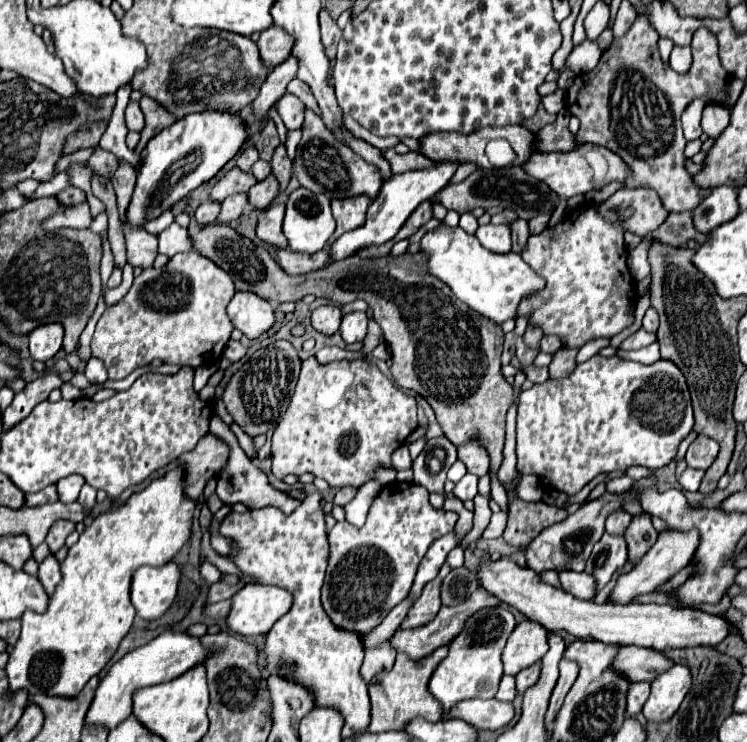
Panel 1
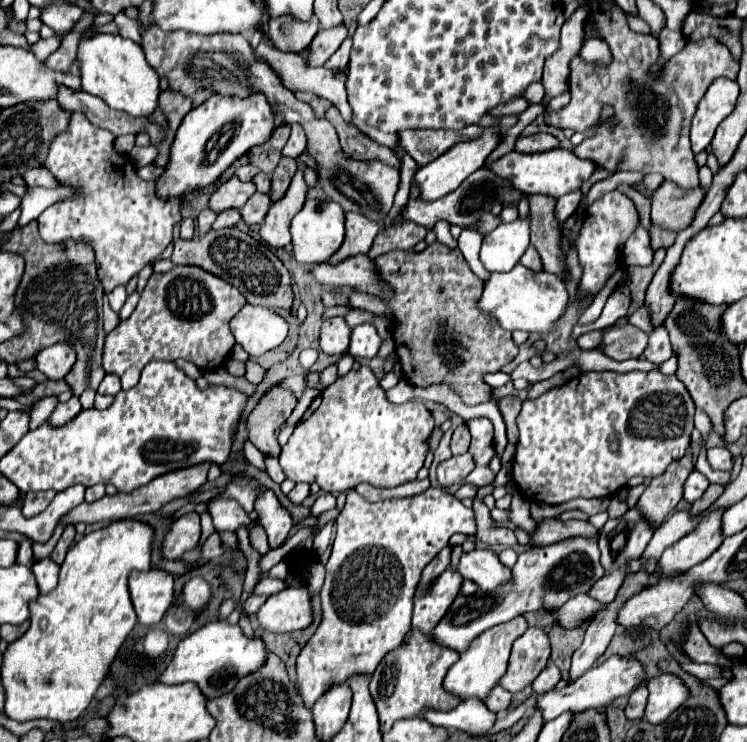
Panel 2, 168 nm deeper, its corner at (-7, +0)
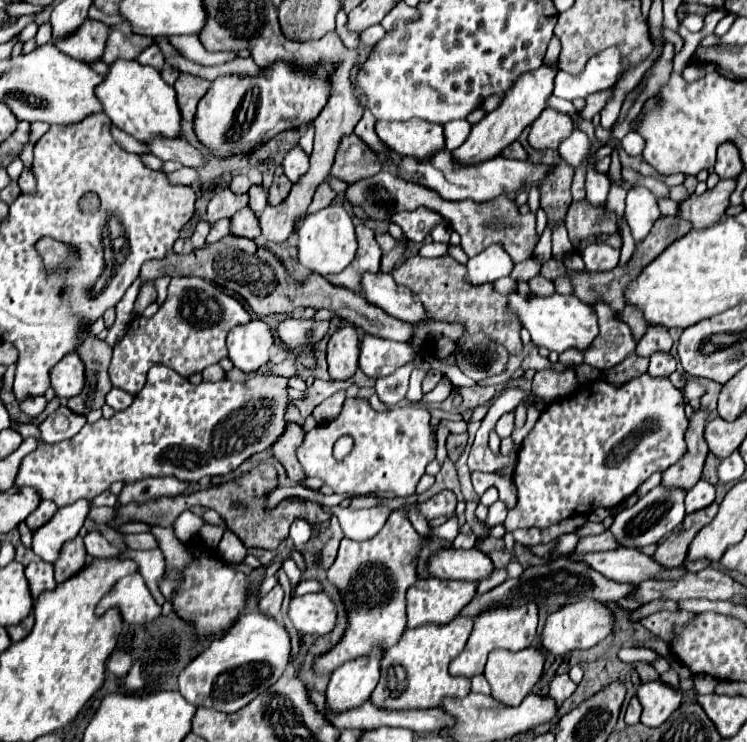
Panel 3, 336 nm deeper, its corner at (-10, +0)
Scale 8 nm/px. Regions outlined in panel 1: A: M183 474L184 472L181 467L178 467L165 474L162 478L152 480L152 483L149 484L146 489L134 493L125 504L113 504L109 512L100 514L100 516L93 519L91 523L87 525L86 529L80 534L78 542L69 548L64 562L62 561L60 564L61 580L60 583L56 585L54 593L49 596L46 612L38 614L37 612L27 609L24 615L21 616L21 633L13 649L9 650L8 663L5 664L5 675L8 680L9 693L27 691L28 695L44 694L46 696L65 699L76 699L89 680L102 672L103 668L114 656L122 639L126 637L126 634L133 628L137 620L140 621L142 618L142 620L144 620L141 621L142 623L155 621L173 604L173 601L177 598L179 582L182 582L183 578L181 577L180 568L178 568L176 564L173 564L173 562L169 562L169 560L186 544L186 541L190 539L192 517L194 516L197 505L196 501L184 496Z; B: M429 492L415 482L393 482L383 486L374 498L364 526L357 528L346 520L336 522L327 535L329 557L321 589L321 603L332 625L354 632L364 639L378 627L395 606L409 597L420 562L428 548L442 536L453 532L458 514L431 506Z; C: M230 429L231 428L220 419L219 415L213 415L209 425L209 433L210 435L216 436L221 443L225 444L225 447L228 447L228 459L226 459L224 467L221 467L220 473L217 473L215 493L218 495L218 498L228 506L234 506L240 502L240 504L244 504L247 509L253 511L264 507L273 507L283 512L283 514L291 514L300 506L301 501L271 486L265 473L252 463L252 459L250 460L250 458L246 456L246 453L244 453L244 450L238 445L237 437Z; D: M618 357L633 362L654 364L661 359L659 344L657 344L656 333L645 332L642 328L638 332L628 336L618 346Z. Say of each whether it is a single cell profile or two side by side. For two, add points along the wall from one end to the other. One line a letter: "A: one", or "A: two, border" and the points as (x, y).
A: two, border (169, 562), (157, 566), (144, 564), (131, 575), (128, 598), (135, 610), (136, 620)
B: one
C: one
D: two, border (656, 342), (654, 341), (632, 350), (618, 349)

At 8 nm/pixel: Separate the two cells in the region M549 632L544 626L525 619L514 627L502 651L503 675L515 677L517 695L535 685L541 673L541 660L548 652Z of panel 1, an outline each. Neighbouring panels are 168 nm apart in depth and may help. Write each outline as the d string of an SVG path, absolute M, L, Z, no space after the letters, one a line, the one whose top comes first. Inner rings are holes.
M525 619L514 627L502 651L503 675L513 676L541 662L548 652L549 632L544 626Z
M536 662L536 664L532 664L532 667L524 668L524 671L515 676L517 695L524 695L528 688L538 682L541 666L541 662Z

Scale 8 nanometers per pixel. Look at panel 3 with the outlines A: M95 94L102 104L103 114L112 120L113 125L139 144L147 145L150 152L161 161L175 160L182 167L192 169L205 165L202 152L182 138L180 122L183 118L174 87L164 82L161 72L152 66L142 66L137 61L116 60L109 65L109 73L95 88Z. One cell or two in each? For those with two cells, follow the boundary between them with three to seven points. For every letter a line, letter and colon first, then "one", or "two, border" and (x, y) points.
A: two, border (182, 139), (179, 137), (170, 139), (155, 137), (147, 145)

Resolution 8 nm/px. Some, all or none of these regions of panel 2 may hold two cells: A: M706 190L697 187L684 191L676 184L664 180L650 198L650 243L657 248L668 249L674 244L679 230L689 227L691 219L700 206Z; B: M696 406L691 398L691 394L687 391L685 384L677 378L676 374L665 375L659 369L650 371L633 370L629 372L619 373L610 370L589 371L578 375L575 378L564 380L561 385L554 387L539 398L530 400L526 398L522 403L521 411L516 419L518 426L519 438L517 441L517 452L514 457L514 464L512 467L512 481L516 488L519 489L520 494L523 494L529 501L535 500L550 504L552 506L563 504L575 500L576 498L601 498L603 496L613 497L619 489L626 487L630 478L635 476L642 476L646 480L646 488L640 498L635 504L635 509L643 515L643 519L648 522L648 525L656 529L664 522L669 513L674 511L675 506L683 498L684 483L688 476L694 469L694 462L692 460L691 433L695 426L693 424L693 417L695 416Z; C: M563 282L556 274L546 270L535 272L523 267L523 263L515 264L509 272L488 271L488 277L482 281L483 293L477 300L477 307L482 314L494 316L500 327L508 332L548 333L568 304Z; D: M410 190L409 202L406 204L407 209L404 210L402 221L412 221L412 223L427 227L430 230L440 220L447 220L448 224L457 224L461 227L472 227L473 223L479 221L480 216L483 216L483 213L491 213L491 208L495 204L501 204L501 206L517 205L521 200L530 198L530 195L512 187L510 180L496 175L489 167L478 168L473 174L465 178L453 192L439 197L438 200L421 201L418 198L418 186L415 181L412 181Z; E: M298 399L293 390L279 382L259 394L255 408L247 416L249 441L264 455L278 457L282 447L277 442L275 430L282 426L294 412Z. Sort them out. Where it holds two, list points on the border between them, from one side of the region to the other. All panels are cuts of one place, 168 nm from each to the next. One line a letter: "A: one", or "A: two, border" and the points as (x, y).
A: two, border (652, 225), (658, 224), (661, 227), (676, 232)
B: two, border (689, 449), (681, 457), (675, 459), (661, 475), (656, 475), (646, 481)
C: one
D: one
E: one

